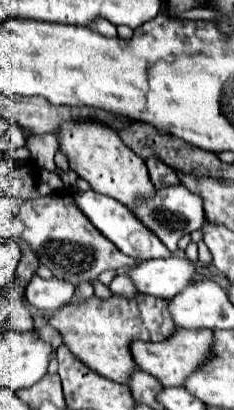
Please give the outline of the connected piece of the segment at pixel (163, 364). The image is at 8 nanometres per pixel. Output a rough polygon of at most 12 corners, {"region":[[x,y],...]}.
{"region":[[211,330],[131,344],[143,372],[183,386],[211,358]]}

